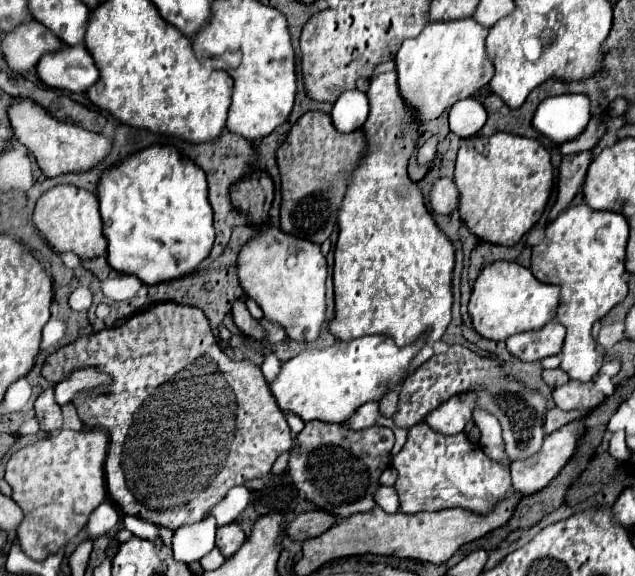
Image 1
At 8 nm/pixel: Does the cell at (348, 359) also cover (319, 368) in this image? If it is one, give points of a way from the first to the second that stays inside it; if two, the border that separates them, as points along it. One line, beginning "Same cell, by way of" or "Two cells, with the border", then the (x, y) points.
Same cell, by way of (334, 370)

